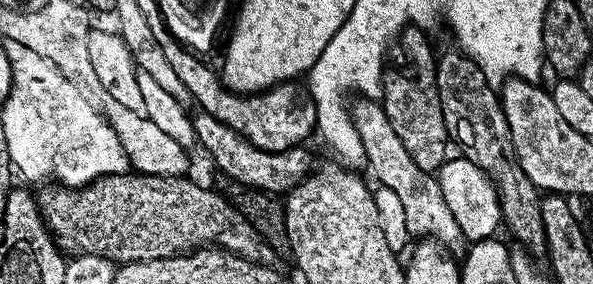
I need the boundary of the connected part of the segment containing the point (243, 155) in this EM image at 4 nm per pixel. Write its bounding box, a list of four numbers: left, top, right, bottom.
[193,112,312,196]

